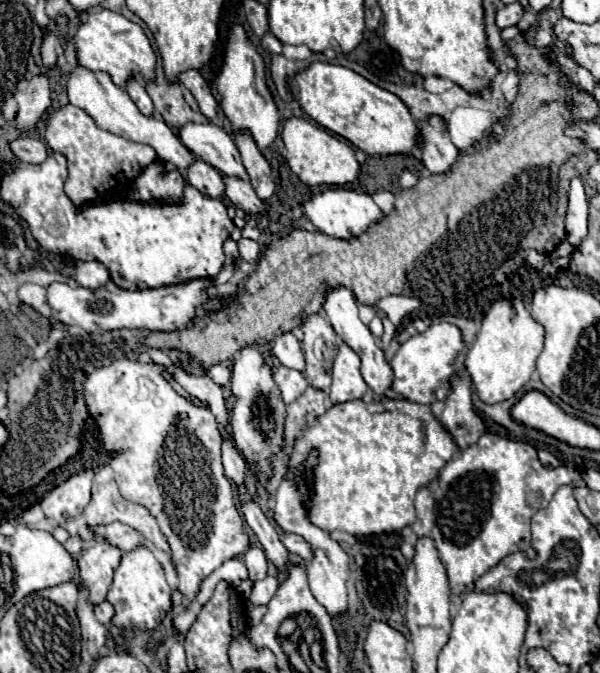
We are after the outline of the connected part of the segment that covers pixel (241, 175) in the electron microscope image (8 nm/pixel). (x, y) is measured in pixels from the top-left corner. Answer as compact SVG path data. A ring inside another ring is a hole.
M188 123L180 129L180 139L196 157L200 157L206 163L212 163L224 175L248 181L248 173L242 165L240 151L222 127L214 123Z

